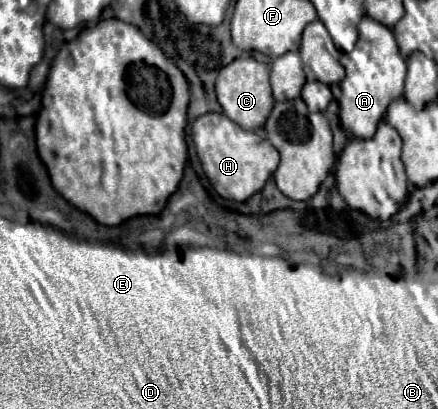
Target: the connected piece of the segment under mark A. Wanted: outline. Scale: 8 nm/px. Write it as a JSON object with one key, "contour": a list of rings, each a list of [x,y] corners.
{"contour":[[[361,21],[359,41],[351,53],[341,55],[341,65],[347,73],[345,79],[341,81],[343,89],[343,95],[339,99],[341,125],[349,135],[369,139],[375,135],[377,123],[383,119],[387,105],[403,95],[403,79],[407,71],[405,59],[399,53],[391,29],[383,27],[379,21]]]}

